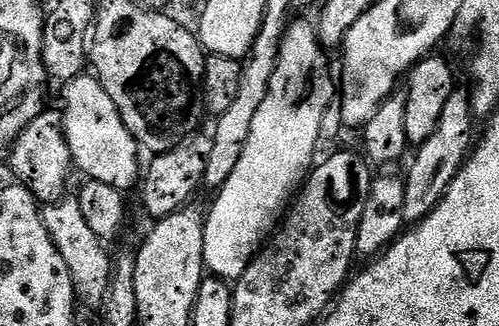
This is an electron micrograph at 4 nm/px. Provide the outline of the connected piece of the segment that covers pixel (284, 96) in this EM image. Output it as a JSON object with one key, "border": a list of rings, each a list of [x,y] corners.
{"border":[[[293,21],[280,45],[278,64],[270,80],[270,92],[262,108],[258,108],[254,115],[254,124],[250,124],[250,140],[246,140],[246,148],[242,148],[242,160],[238,160],[234,172],[230,172],[230,180],[226,180],[224,187],[215,195],[216,203],[204,219],[204,264],[209,275],[225,280],[235,280],[244,275],[266,239],[279,227],[294,195],[303,187],[306,175],[313,169],[312,157],[316,154],[316,145],[320,146],[322,142],[319,134],[322,118],[338,98],[338,82],[328,71],[328,58],[324,53],[326,50],[317,27],[313,23],[311,26],[308,22]]]}

